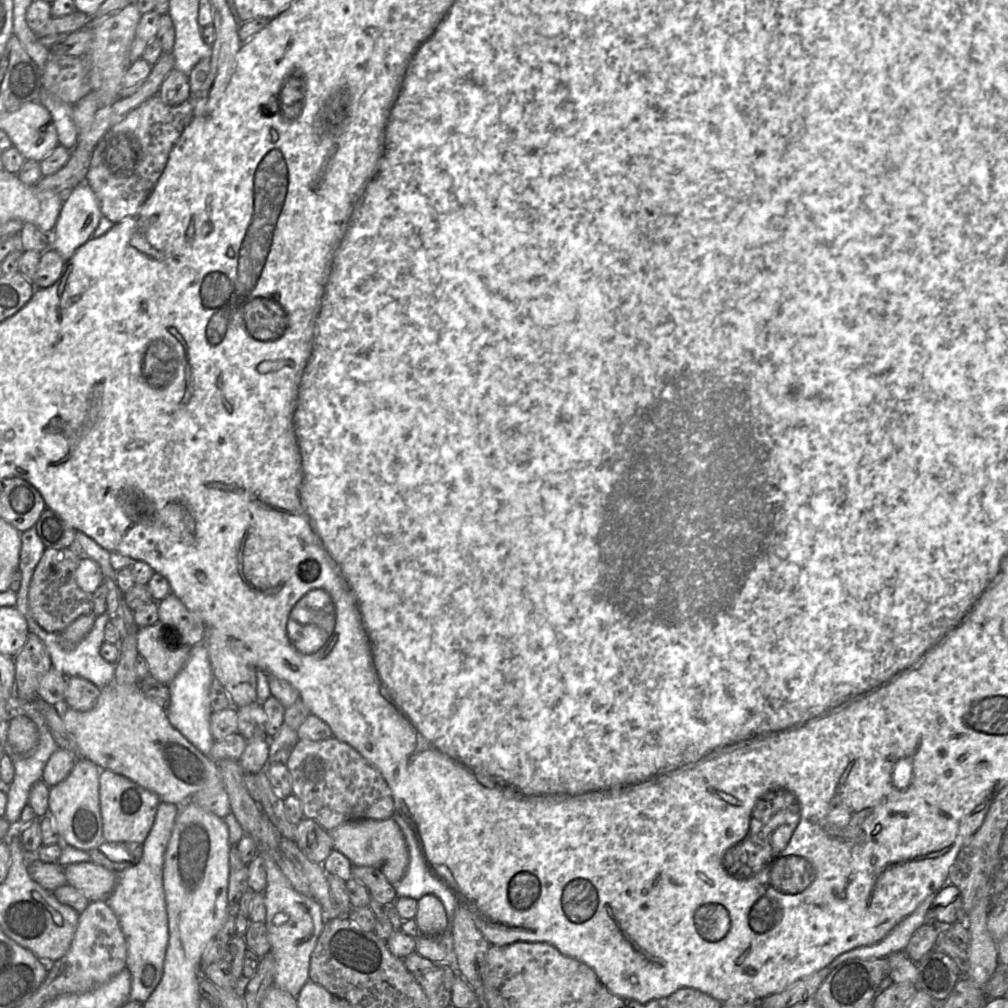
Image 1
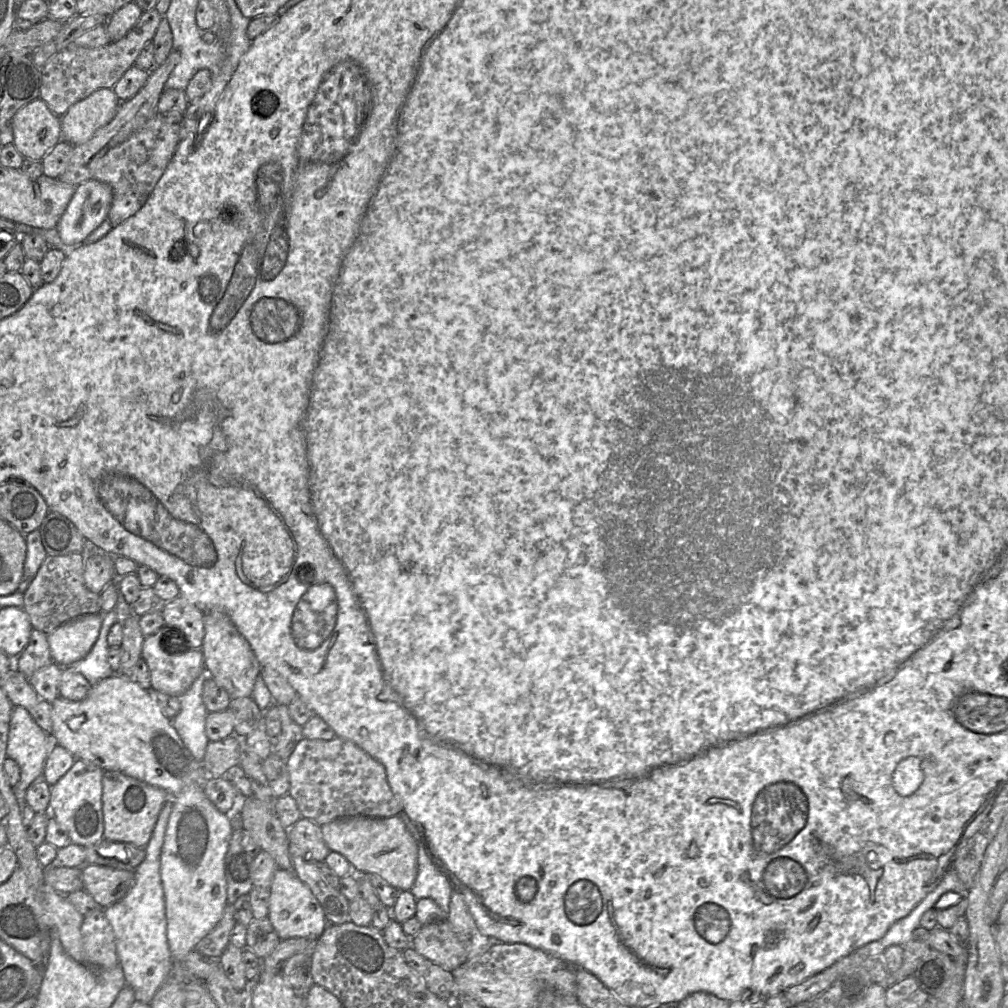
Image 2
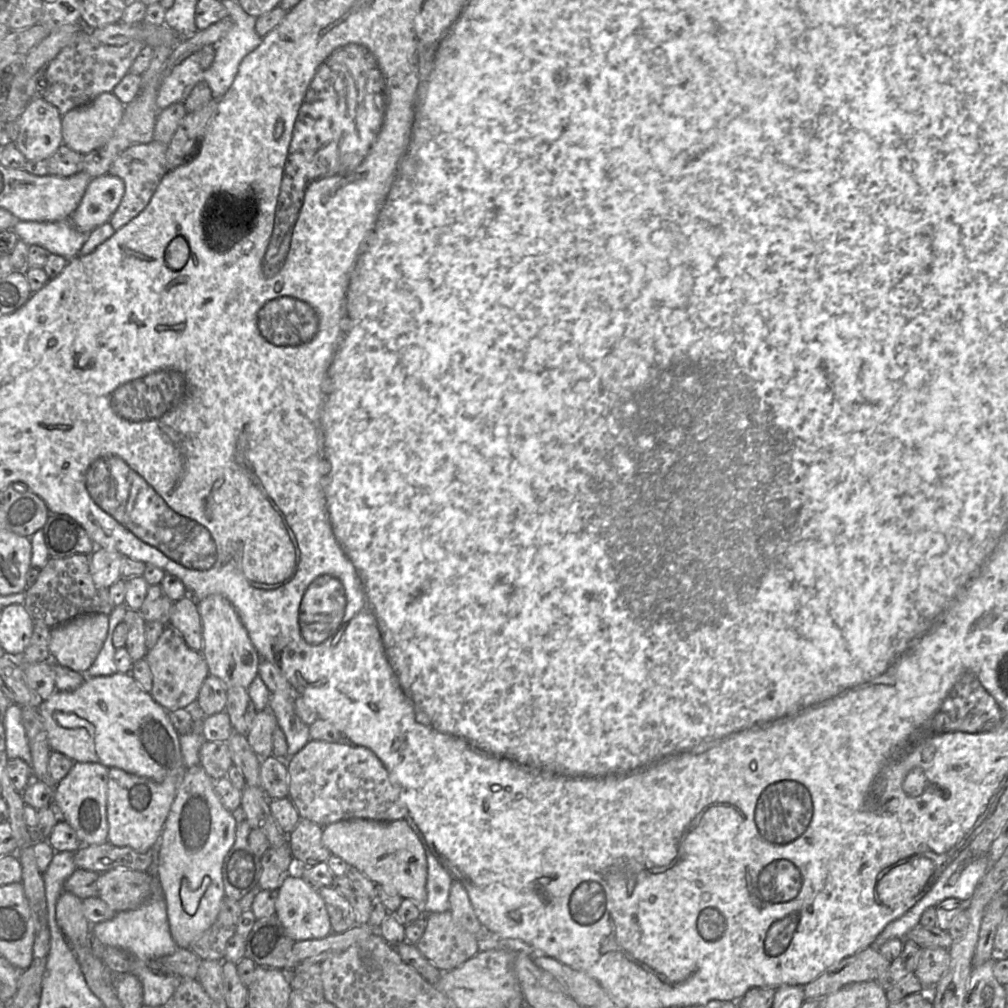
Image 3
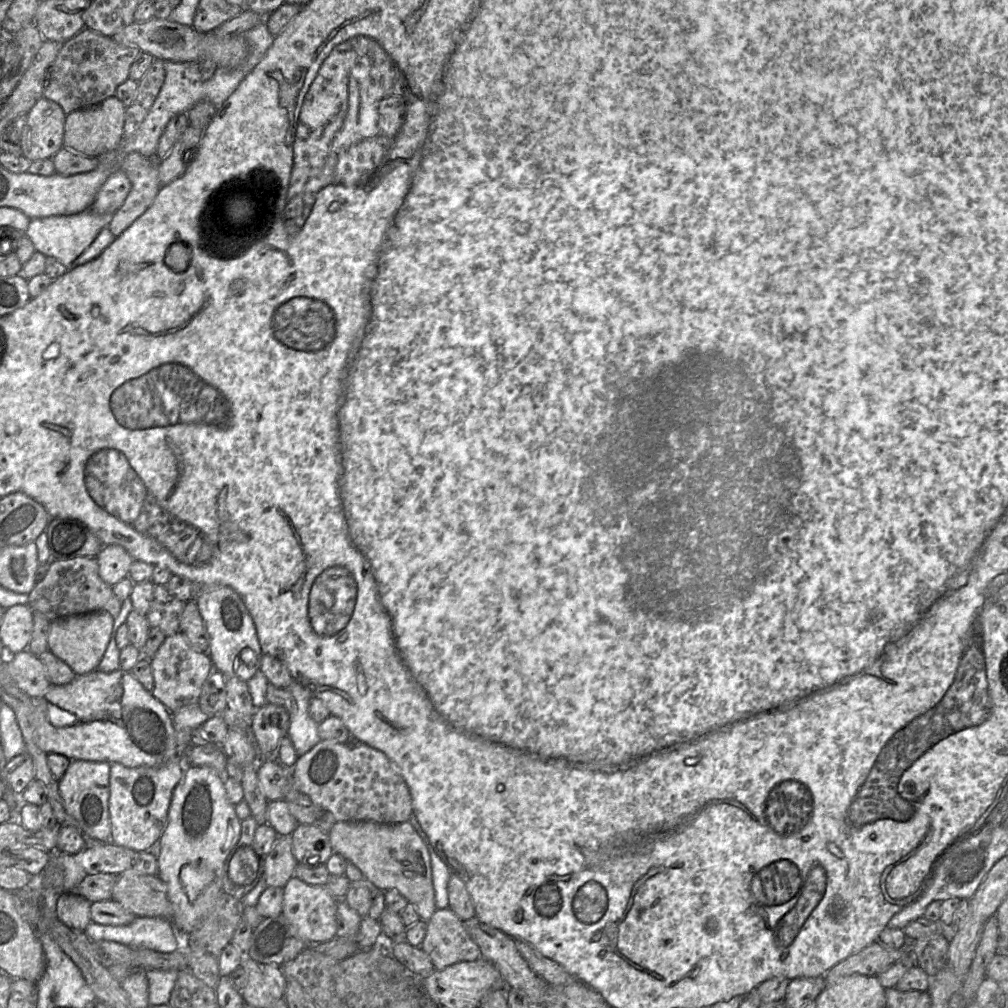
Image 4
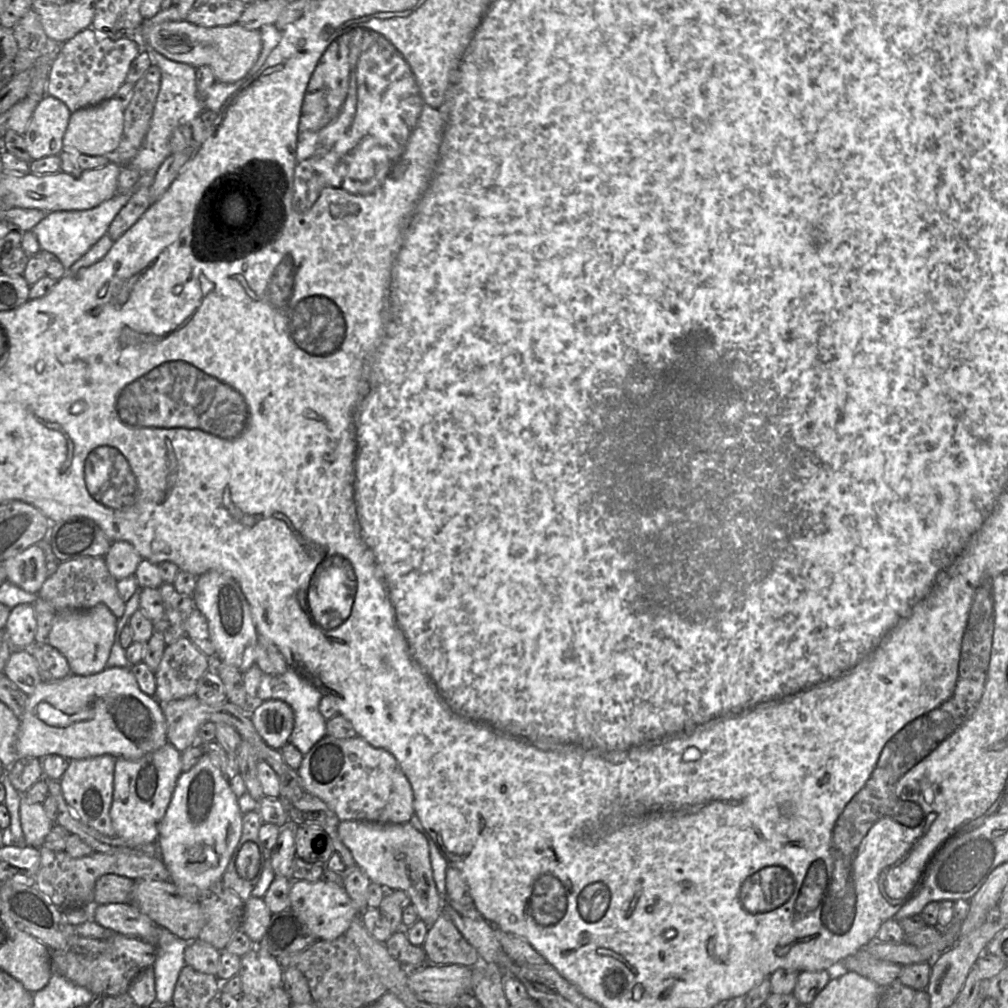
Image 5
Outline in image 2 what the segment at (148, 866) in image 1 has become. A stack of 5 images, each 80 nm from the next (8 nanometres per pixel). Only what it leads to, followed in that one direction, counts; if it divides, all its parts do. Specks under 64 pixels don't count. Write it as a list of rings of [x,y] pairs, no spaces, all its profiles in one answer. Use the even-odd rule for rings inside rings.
[[[173,799],[166,801],[158,816],[152,836],[144,848],[145,859],[134,870],[135,883],[120,901],[104,908],[115,937],[116,953],[126,984],[135,994],[135,1001],[150,1004],[155,993],[170,977],[173,965],[168,941],[165,897],[160,876],[162,846]]]

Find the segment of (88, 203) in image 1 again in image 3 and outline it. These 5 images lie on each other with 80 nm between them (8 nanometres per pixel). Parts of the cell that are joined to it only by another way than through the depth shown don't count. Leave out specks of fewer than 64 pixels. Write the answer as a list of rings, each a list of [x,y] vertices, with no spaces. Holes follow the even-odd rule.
[[[107,173],[94,177],[80,204],[69,217],[70,222],[82,232],[91,232],[110,220],[124,192],[124,182],[117,176]]]

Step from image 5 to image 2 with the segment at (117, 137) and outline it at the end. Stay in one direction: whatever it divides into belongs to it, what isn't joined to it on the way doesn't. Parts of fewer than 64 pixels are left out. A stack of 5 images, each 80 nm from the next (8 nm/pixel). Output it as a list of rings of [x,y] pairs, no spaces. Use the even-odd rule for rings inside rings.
[[[101,88],[74,103],[60,117],[62,139],[78,145],[89,140],[116,115],[121,101],[111,88]]]

